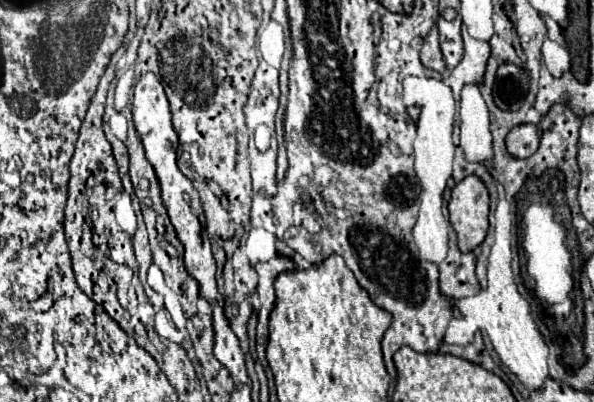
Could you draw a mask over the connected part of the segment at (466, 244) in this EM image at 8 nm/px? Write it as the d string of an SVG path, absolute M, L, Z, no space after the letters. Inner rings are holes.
M466 176L452 190L448 202L450 224L458 234L458 248L466 254L480 246L488 232L490 196L480 178Z

